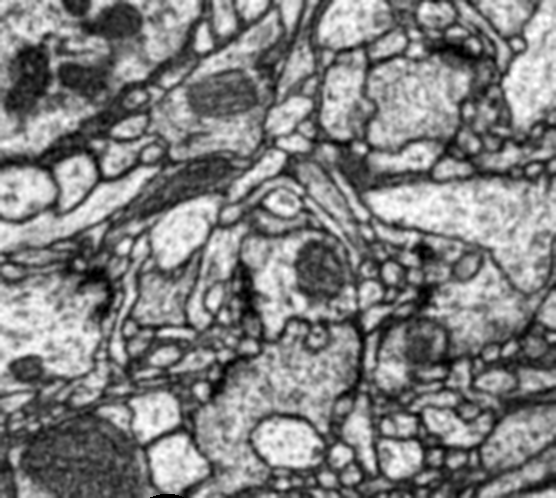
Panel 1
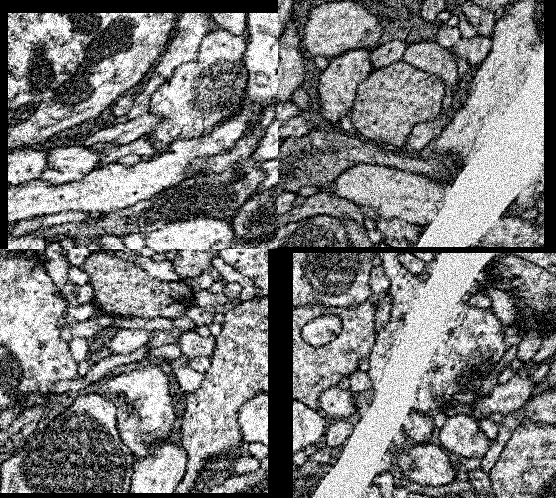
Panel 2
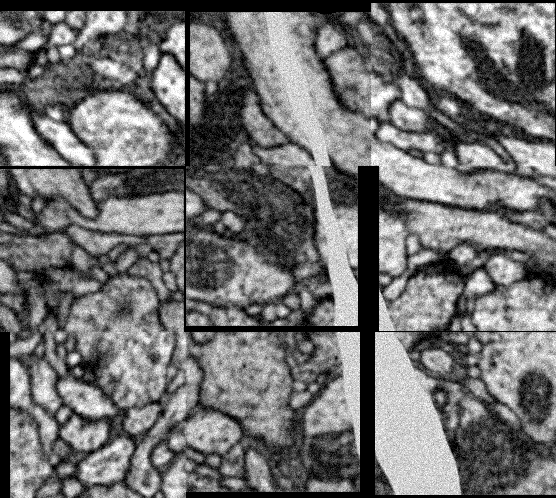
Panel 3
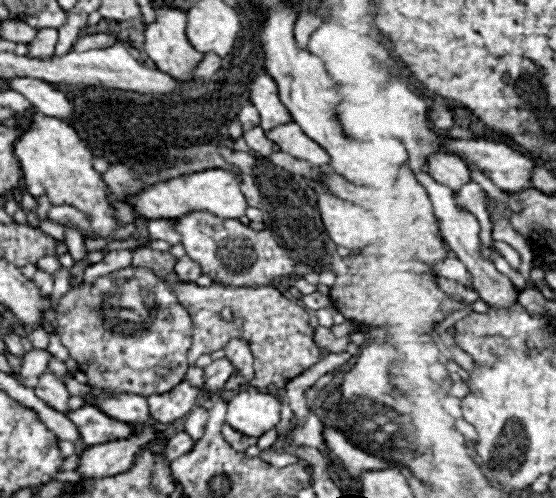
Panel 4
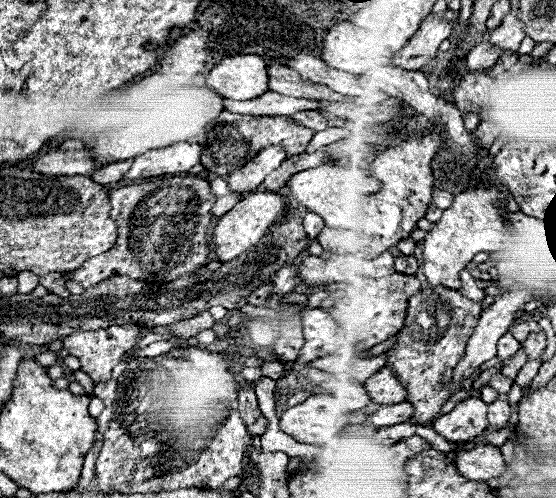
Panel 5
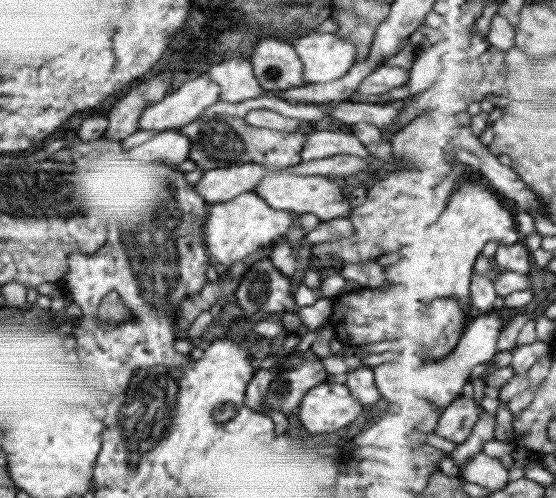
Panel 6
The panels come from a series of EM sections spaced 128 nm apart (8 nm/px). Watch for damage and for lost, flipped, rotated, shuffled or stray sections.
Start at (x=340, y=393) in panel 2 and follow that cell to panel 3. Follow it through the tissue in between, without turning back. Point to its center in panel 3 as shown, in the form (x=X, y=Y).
(x=188, y=382)

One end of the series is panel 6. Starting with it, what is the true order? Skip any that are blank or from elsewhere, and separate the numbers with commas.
6, 5, 4, 3, 2, 1

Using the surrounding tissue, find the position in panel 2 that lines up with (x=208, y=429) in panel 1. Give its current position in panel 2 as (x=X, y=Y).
(x=188, y=416)

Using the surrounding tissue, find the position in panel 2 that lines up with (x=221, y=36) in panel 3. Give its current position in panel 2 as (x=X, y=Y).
(x=308, y=12)

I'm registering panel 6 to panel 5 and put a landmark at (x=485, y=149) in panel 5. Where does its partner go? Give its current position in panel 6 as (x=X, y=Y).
(x=482, y=128)

